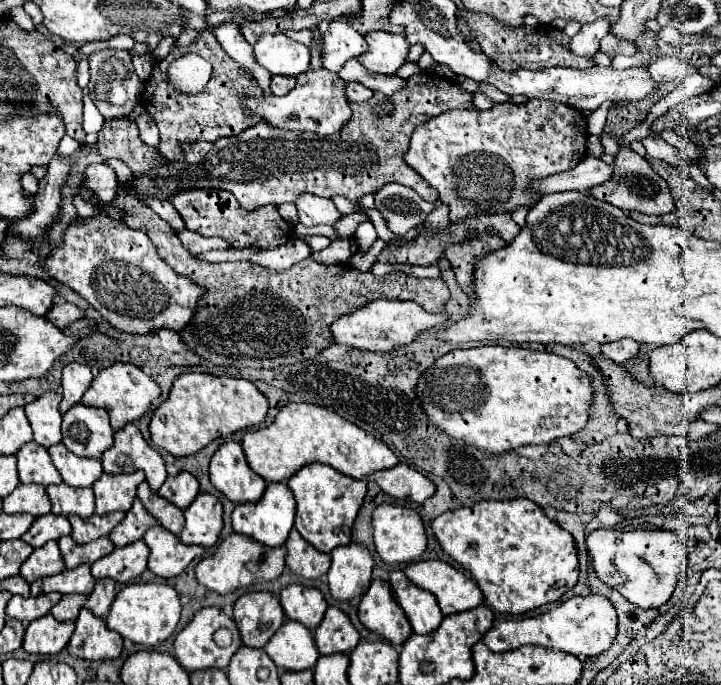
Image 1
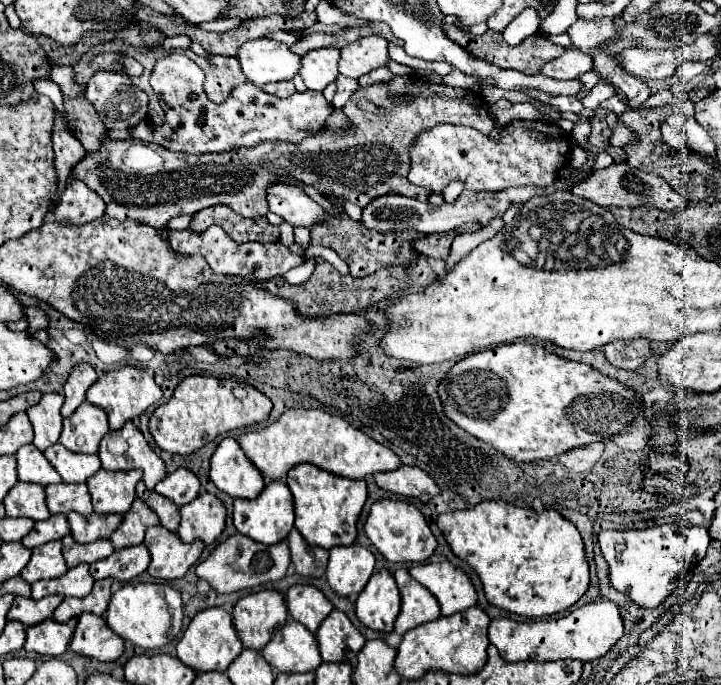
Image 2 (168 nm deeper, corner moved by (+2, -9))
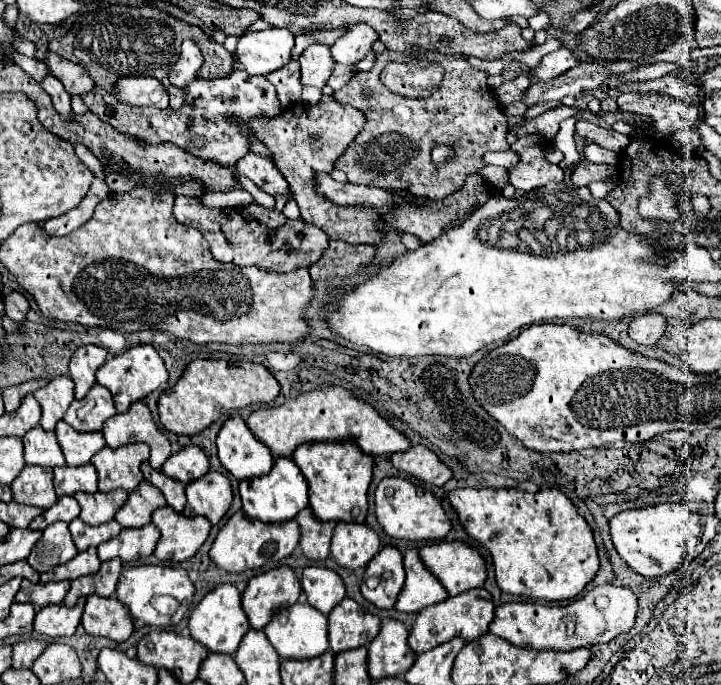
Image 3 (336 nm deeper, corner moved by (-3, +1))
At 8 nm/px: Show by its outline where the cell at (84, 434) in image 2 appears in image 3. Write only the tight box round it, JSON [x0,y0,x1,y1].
[63,385,115,433]

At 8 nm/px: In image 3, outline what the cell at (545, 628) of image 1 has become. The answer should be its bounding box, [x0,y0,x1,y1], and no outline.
[489,583,635,651]

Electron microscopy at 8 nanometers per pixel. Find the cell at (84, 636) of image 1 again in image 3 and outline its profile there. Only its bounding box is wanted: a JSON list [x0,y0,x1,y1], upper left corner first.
[81,595,133,643]

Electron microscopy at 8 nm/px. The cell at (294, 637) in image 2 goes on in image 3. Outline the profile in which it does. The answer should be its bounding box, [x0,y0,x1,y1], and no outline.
[263,603,329,659]

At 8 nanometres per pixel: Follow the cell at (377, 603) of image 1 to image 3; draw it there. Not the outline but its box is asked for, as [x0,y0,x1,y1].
[361,547,403,609]

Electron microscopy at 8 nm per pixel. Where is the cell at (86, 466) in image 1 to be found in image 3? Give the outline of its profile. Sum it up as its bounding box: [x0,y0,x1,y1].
[55,421,105,467]

